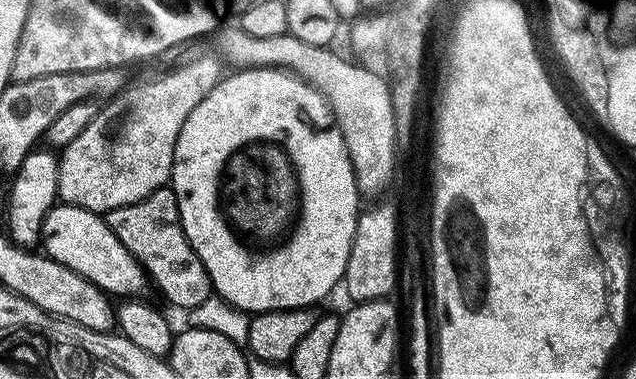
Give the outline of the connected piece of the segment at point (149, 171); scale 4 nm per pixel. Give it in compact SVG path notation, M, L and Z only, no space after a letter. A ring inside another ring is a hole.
M216 54L213 55L197 55L194 59L189 59L186 63L181 63L178 67L173 67L170 71L165 71L162 75L153 75L150 79L141 79L138 83L130 82L125 90L108 104L109 107L102 113L98 119L93 119L81 132L77 135L77 140L66 149L60 152L61 161L61 188L59 199L62 204L70 207L78 207L79 209L87 209L95 212L96 215L105 217L109 212L115 209L123 209L127 205L135 205L139 201L143 201L147 197L151 197L151 193L155 193L161 187L170 186L173 178L173 166L175 165L175 149L179 145L179 133L183 133L183 125L187 125L187 117L191 117L191 113L195 113L195 109L199 109L199 105L203 105L203 101L207 101L207 97L218 87L223 78L223 63Z

